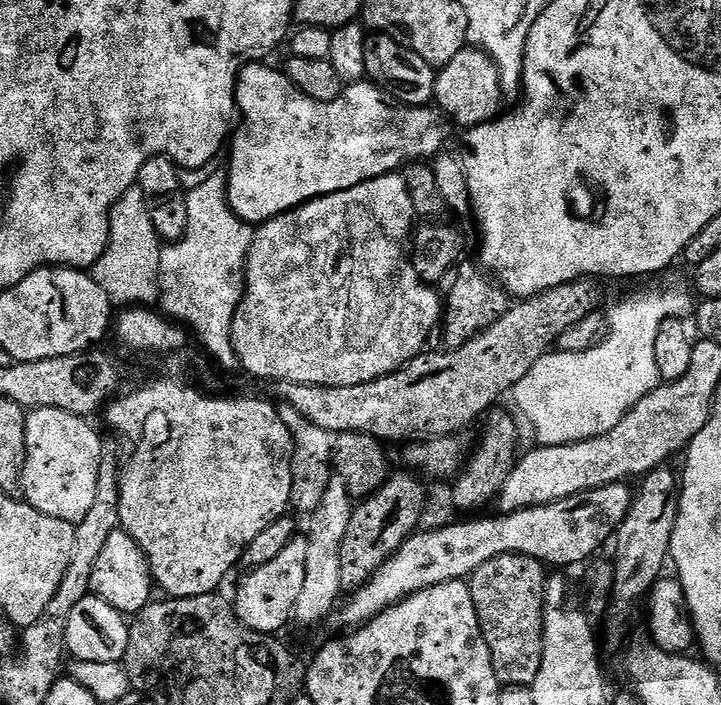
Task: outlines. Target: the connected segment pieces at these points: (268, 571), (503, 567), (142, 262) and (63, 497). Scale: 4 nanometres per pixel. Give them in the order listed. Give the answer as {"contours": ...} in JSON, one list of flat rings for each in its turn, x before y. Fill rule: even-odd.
{"contours":[[[297,538,282,550,266,566,258,566,247,573,248,577,240,584,236,592,234,607,238,618,250,630,265,634,280,634,293,619,296,603,306,579,307,539]],[[502,554,502,558,490,558,490,562,478,566,478,570,470,578,474,610,478,610,478,626,482,630,482,638,486,638,486,646,490,646,494,674,501,686,527,688,534,682,534,678,538,678,538,670,542,670,544,587,548,577,545,565,539,560,522,554]],[[133,186,119,199,111,212,111,238,102,258,92,267,92,275,111,299,120,306,150,306,160,297,160,268,162,241,150,214,146,210,145,195,139,186]],[[34,408,28,412,28,421,26,422,26,466,24,467,24,486,22,489,23,499,30,506,34,506,34,510,38,510,42,514,46,514,50,518,58,518,62,522,70,522,71,524,81,524,86,518,86,514,90,514,90,508,94,506,94,500,98,494,98,474,102,466,102,458,106,447,105,441,100,441,100,436,91,428,89,421,83,416,75,416,74,414,66,414,66,410,54,410,53,408]]]}

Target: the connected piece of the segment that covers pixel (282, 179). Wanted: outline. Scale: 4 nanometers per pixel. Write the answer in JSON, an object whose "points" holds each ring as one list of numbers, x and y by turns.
{"points":[[249,62,245,64,236,83,238,127,235,129,234,135,230,140,232,157,227,157,226,160,228,201,236,216,240,220,247,222,247,224,253,226,262,225,268,220,272,220,275,216,280,216,283,212,289,212,291,208,298,207,299,204,305,204,319,196,329,196,335,192,350,190,350,186,358,186,362,182,373,180,379,176,399,173,407,165,420,161,431,161,445,151,444,143,448,140,448,128,450,129,450,124,444,113,435,107,411,108,409,104,401,104,399,100,395,100,393,96,389,96,387,92,382,91,378,85,371,82,349,83,334,102,318,102,314,98,302,94,302,90,298,90,298,86,294,86,294,82,290,82,290,78,281,69,279,72,276,68,267,68,268,66,264,62]]}

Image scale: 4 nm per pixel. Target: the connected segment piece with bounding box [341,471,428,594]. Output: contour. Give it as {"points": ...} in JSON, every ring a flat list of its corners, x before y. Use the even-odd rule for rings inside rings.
{"points":[[404,472,398,473,397,476,396,473,389,475,383,488,379,488,373,496,366,497,353,507,350,527,346,529,346,538,342,538,342,586,345,593,357,592,366,582,370,582,372,575,421,527,420,519,424,516,424,503,427,502,428,496,424,493,423,482,415,480,420,478]]}

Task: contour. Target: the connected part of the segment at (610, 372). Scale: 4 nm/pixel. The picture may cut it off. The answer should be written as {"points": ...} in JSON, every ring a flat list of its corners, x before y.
{"points":[[652,288,649,292,636,292,629,300,618,301,606,312,608,336,594,350,586,350,582,354,556,350,550,358,532,367,530,374,516,384,514,397,520,407,519,415,524,415,532,423,541,445,562,446,598,438,606,434,606,430,614,430,624,415,638,402,642,402,650,390,656,388,658,377,654,362,654,342,658,342,658,330,662,322,687,317,687,312,689,315,693,311,693,293,689,292,684,288,664,288,661,292]]}

